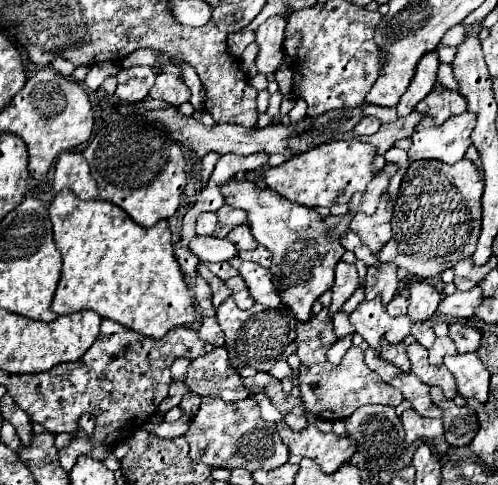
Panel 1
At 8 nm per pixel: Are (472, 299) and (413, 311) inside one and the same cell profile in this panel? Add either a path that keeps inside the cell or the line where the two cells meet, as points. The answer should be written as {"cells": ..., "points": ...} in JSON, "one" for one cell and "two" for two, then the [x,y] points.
{"cells":"two","points":[[436,315],[438,305],[442,302],[443,296]]}

